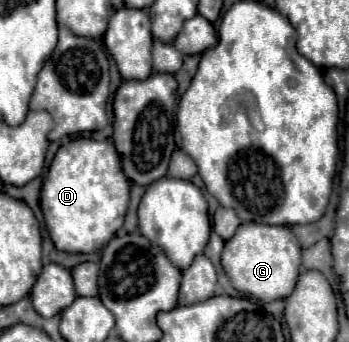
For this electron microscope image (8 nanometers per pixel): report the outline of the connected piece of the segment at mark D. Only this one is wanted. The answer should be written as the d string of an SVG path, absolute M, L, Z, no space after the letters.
M71 139L55 153L41 189L41 211L51 241L65 253L93 253L123 225L129 205L129 179L121 169L121 157L109 139Z

